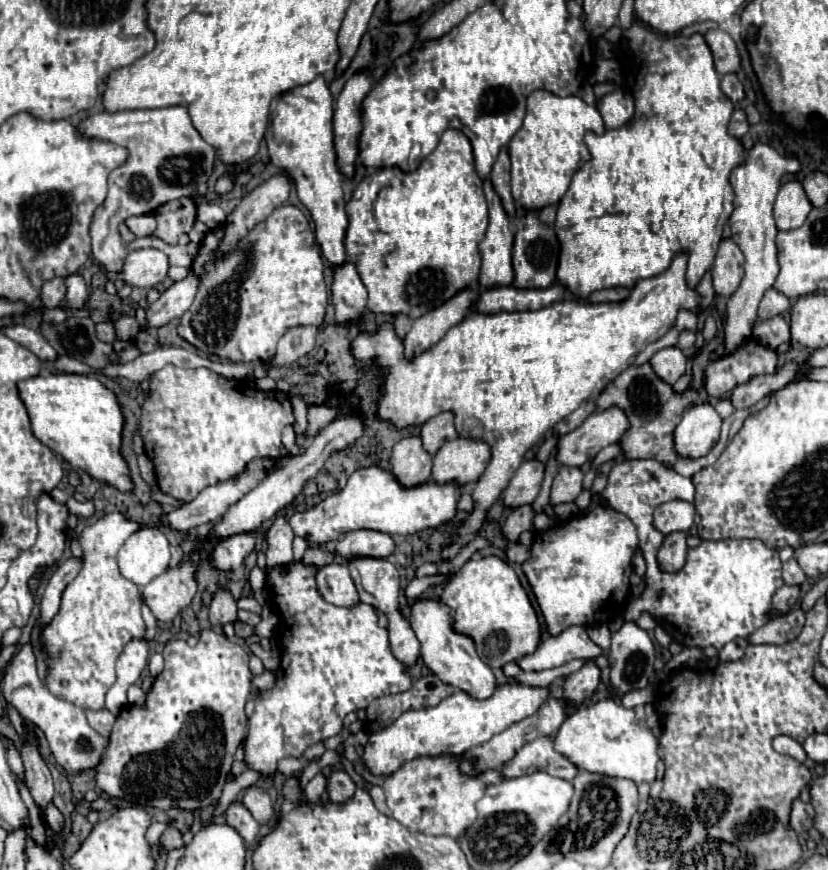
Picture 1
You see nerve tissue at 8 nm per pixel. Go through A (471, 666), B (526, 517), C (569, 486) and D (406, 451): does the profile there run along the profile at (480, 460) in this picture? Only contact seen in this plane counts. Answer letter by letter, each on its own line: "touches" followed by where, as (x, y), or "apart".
A: apart
B: apart
C: apart
D: touches (432, 464)

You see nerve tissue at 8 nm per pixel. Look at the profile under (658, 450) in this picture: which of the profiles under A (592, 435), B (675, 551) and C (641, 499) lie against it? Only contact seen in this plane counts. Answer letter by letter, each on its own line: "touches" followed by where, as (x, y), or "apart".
A: touches (623, 413)
B: apart
C: touches (660, 462)

